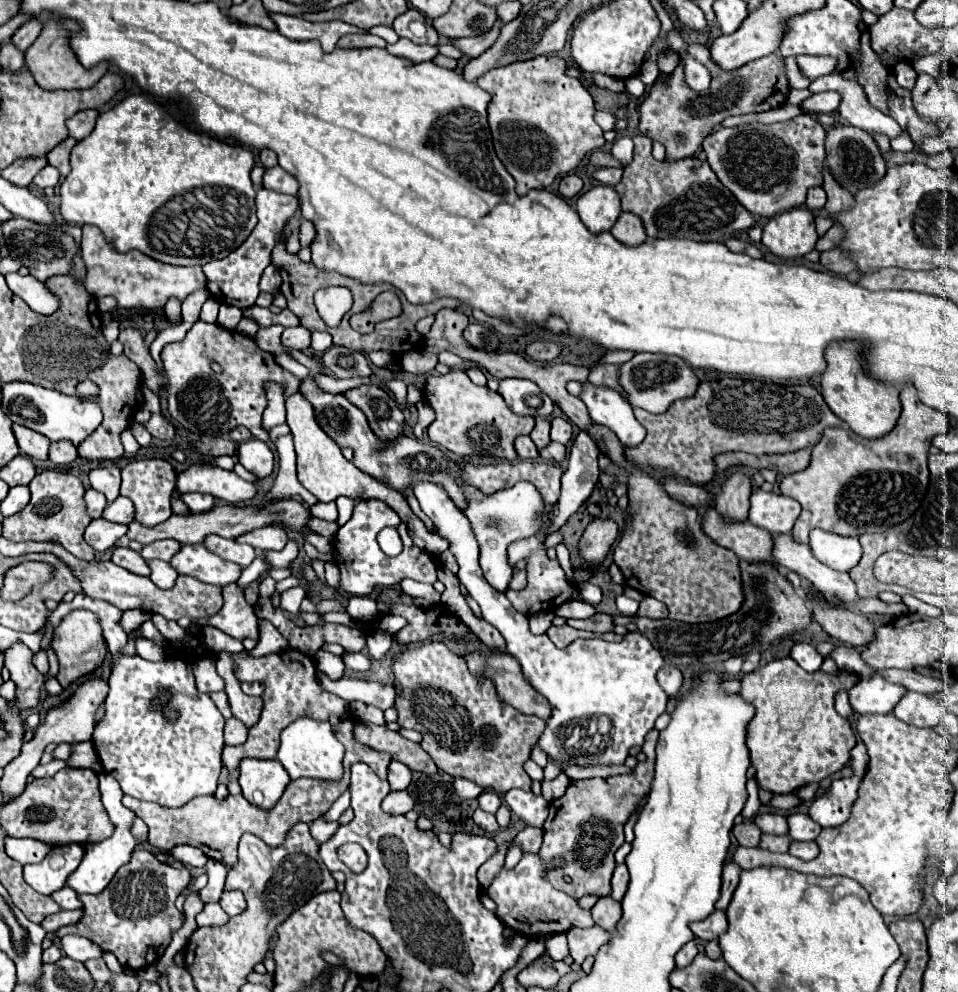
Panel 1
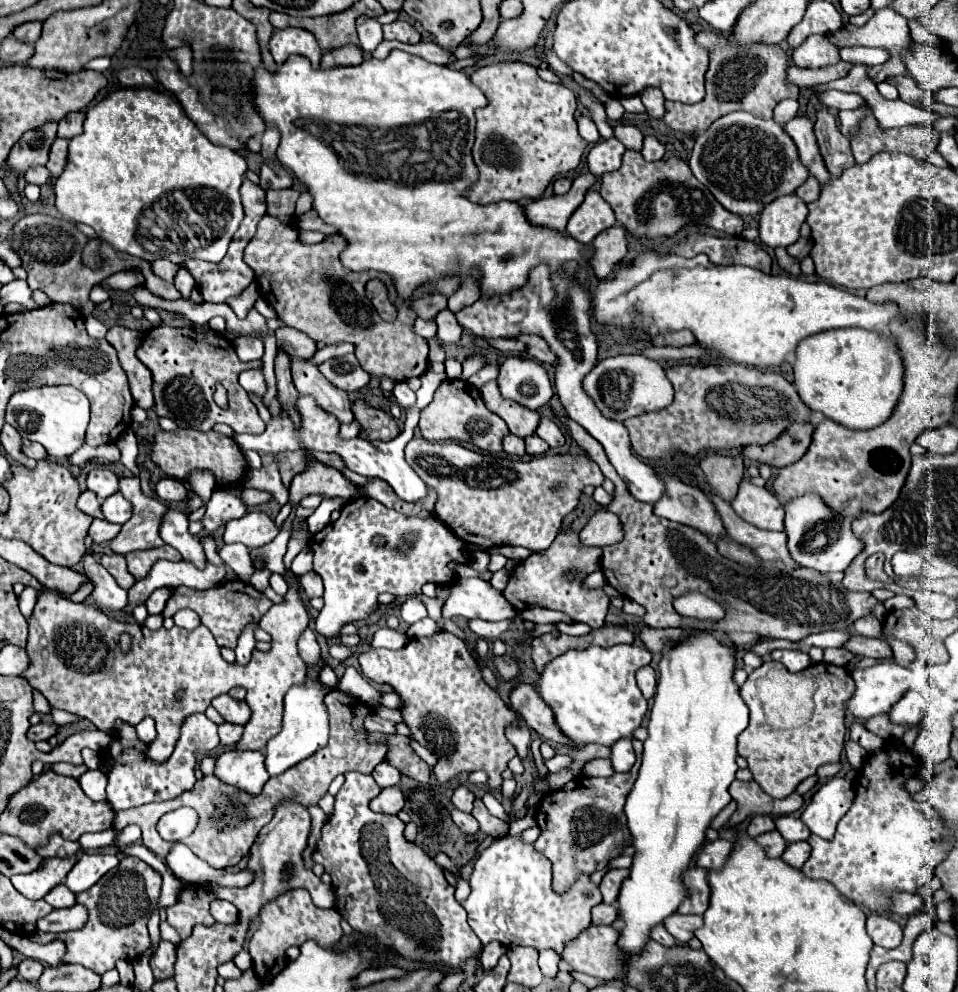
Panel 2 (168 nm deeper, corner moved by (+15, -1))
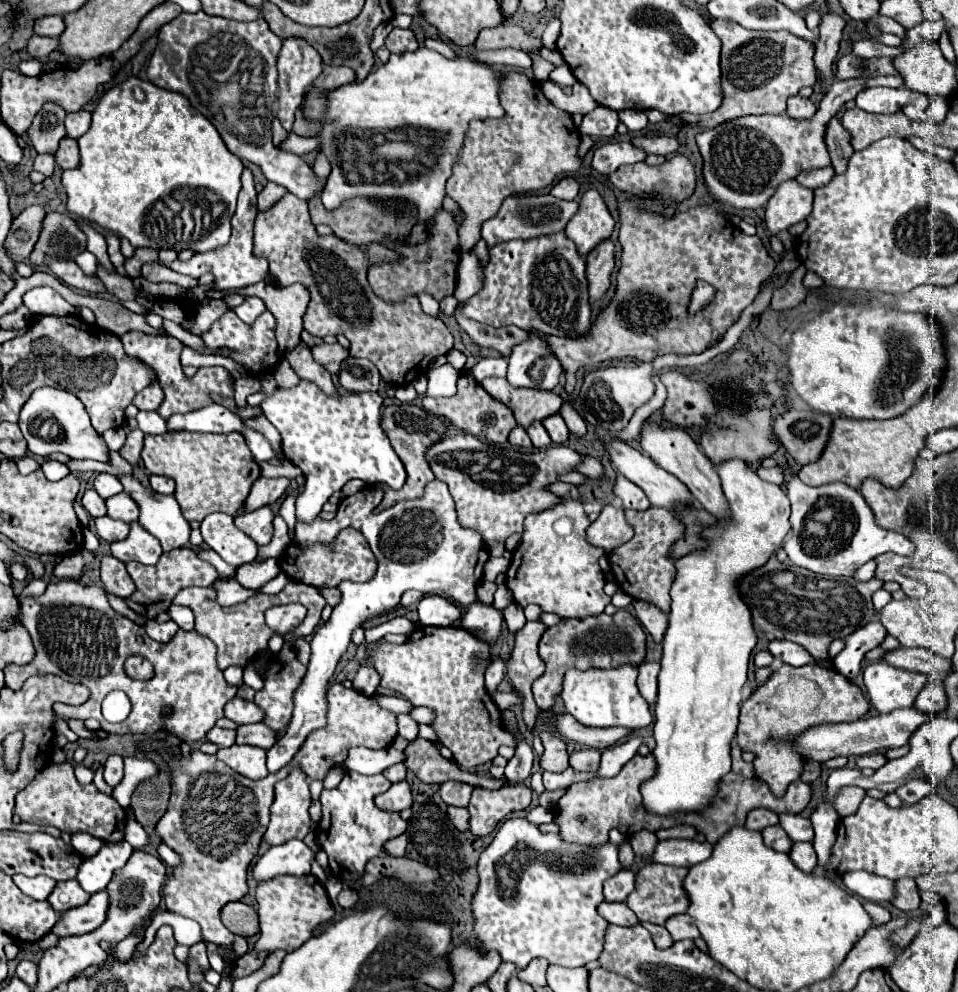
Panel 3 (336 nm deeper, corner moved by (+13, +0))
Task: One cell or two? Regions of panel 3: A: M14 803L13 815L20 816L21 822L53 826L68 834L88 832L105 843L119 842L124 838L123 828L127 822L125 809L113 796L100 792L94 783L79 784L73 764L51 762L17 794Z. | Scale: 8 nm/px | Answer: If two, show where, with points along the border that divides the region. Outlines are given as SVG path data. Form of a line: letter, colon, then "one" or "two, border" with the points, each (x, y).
A: one

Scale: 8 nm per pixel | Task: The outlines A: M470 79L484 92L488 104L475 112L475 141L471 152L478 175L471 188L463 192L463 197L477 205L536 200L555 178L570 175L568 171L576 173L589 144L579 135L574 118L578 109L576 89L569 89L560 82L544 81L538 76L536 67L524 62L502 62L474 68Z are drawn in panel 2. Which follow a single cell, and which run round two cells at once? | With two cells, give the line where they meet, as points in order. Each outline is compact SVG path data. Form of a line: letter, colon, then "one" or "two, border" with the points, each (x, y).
A: one

